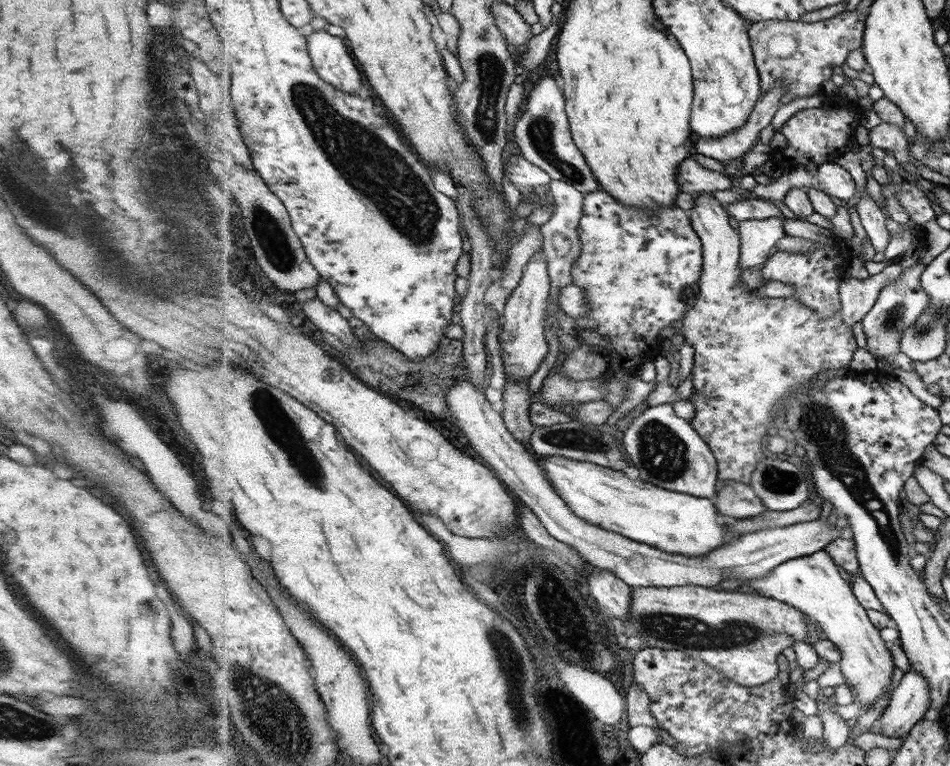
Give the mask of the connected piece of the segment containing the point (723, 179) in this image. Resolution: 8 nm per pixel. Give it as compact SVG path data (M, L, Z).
M691 158L678 165L677 173L676 181L681 192L714 193L733 187L730 177L724 173L705 169Z

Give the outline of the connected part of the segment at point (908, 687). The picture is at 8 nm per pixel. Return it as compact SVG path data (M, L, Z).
M908 670L893 690L890 702L875 730L886 738L904 739L931 706L928 681L916 670Z

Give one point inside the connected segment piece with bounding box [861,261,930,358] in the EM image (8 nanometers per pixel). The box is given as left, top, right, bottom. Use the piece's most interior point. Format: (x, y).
(899, 304)

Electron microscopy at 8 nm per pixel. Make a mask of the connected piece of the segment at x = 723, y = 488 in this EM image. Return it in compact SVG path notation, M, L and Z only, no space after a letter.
M723 480L713 500L720 514L736 519L757 517L767 510L750 485L735 480Z

